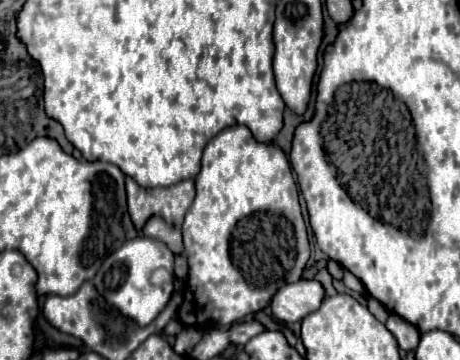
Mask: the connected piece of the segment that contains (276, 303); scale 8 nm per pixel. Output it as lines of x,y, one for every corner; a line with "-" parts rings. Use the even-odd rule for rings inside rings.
299,279
297,283
283,285
275,293
271,301
271,309
279,321
295,323
301,321
305,315
317,311
321,307
323,297
325,297
325,289
319,281

